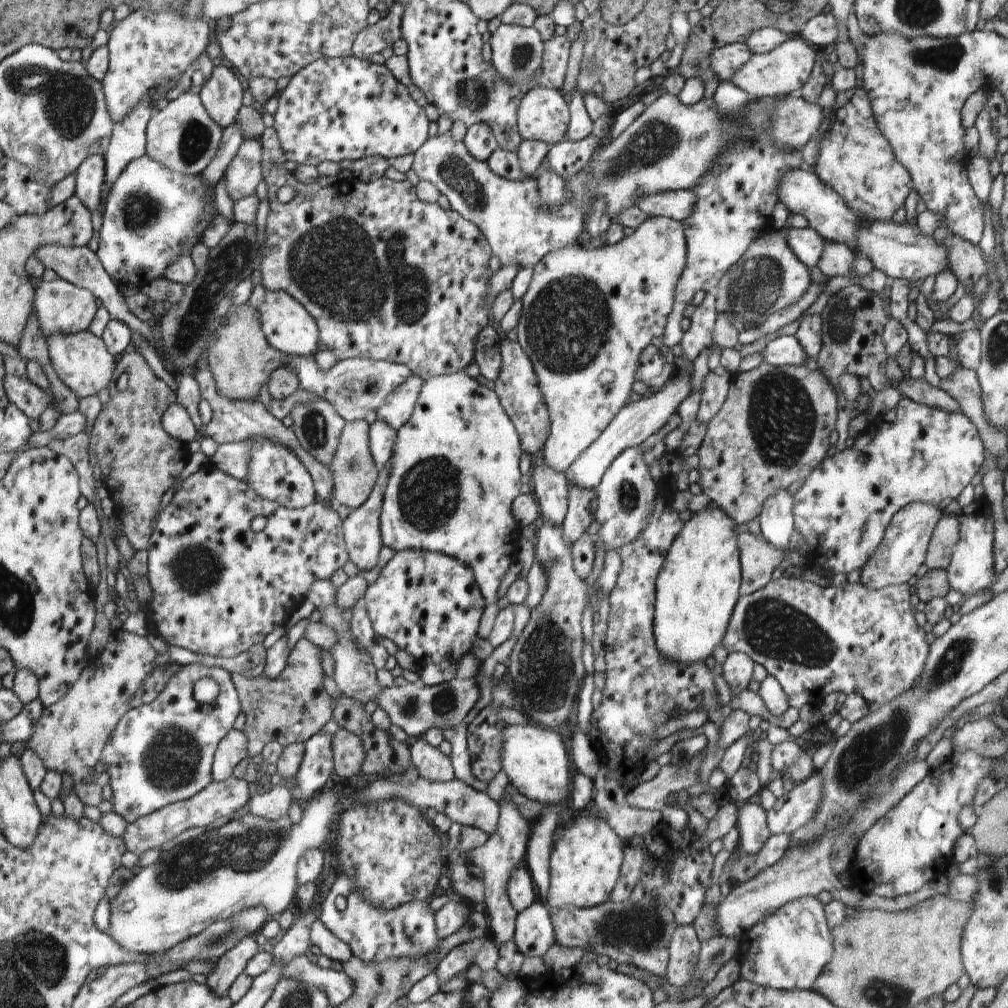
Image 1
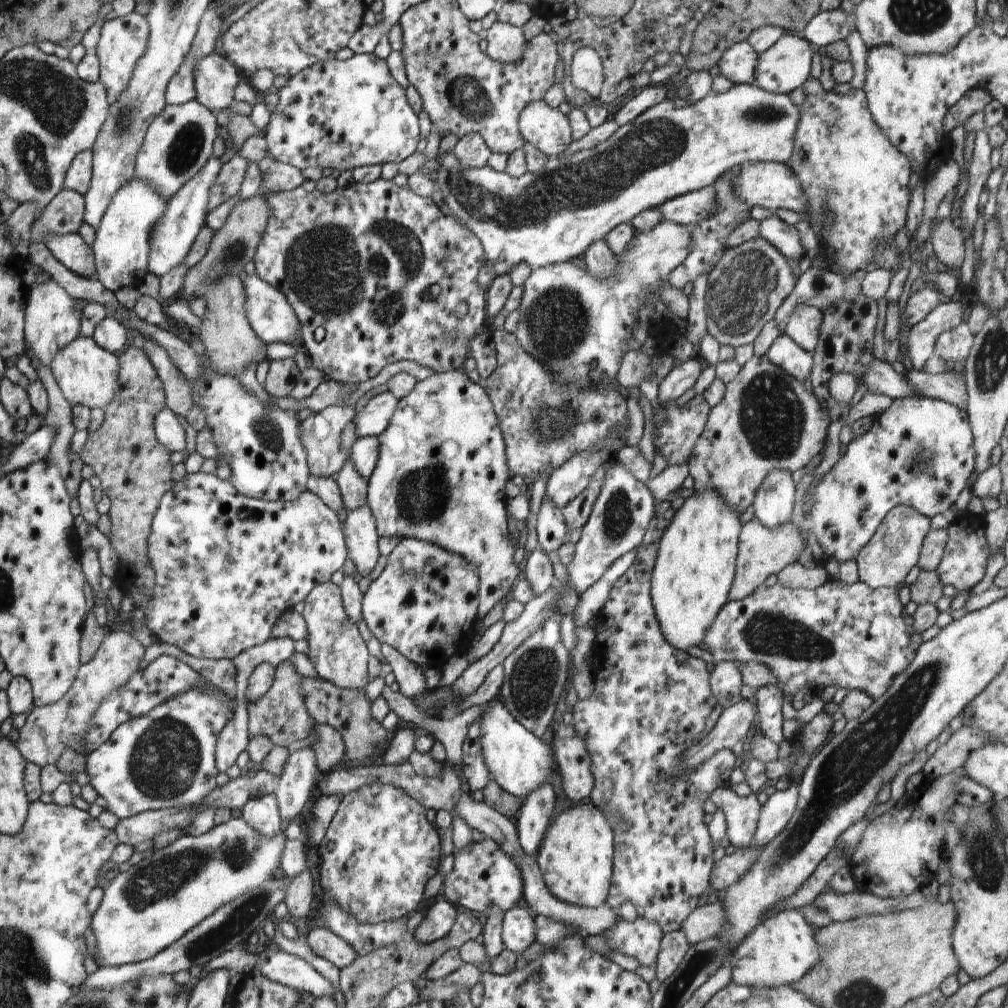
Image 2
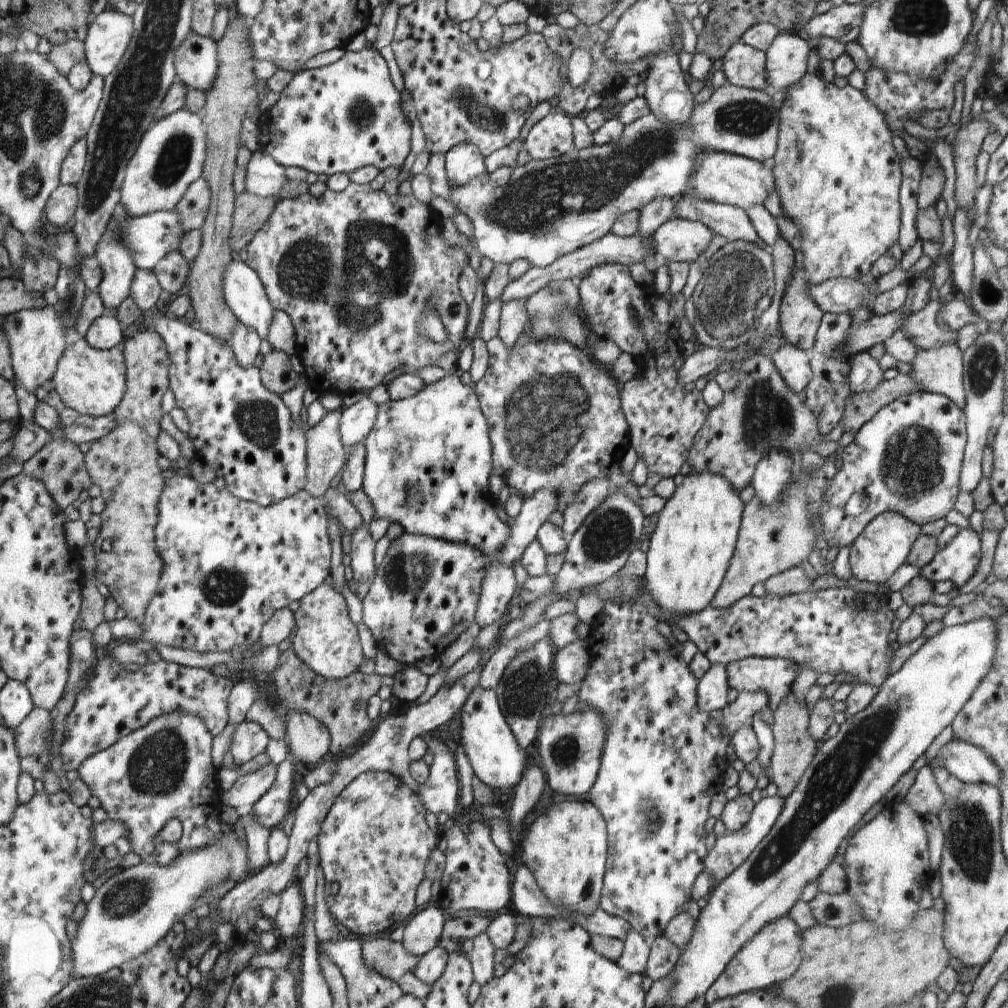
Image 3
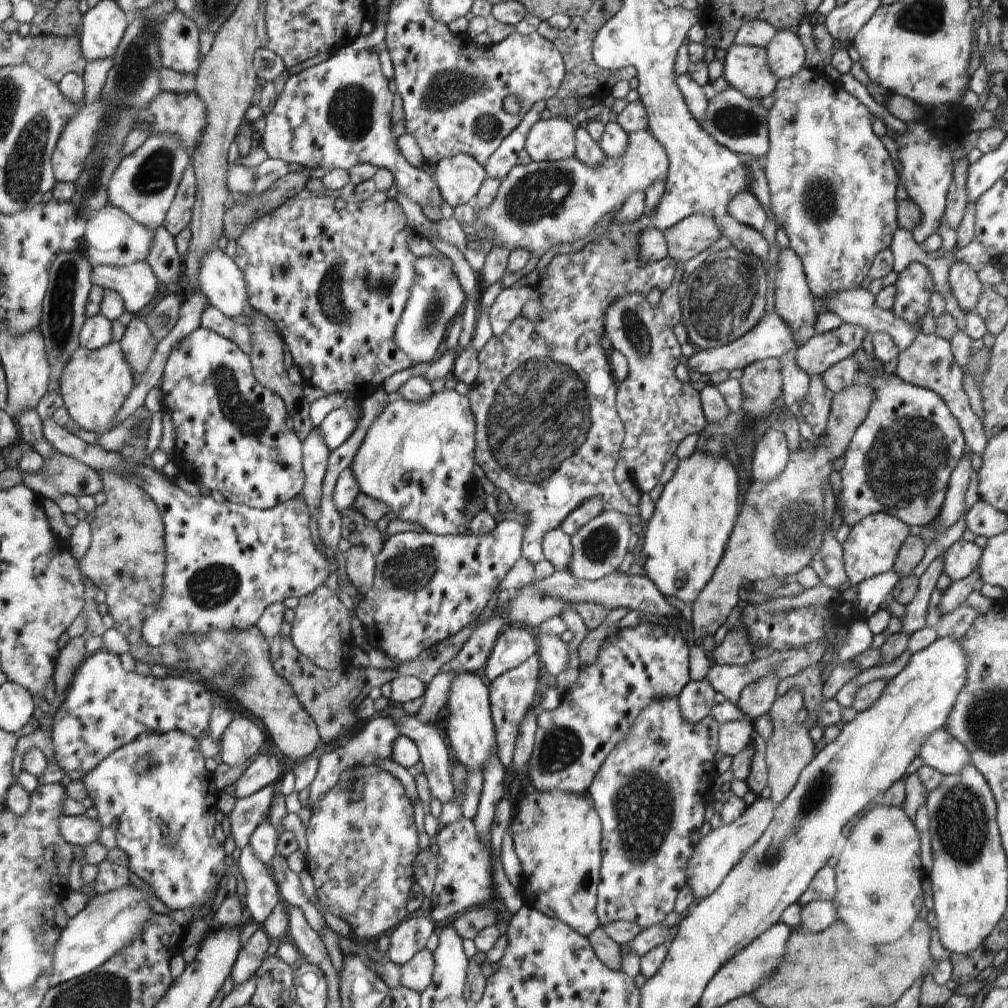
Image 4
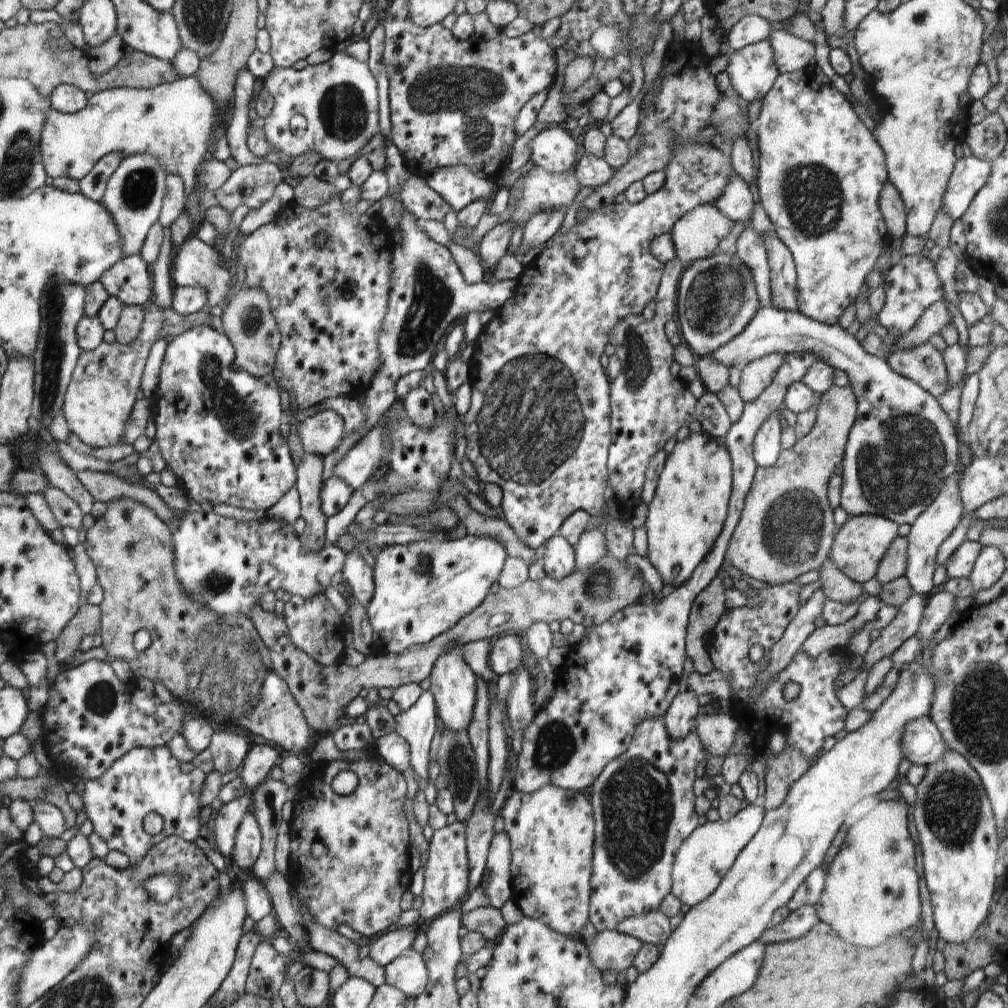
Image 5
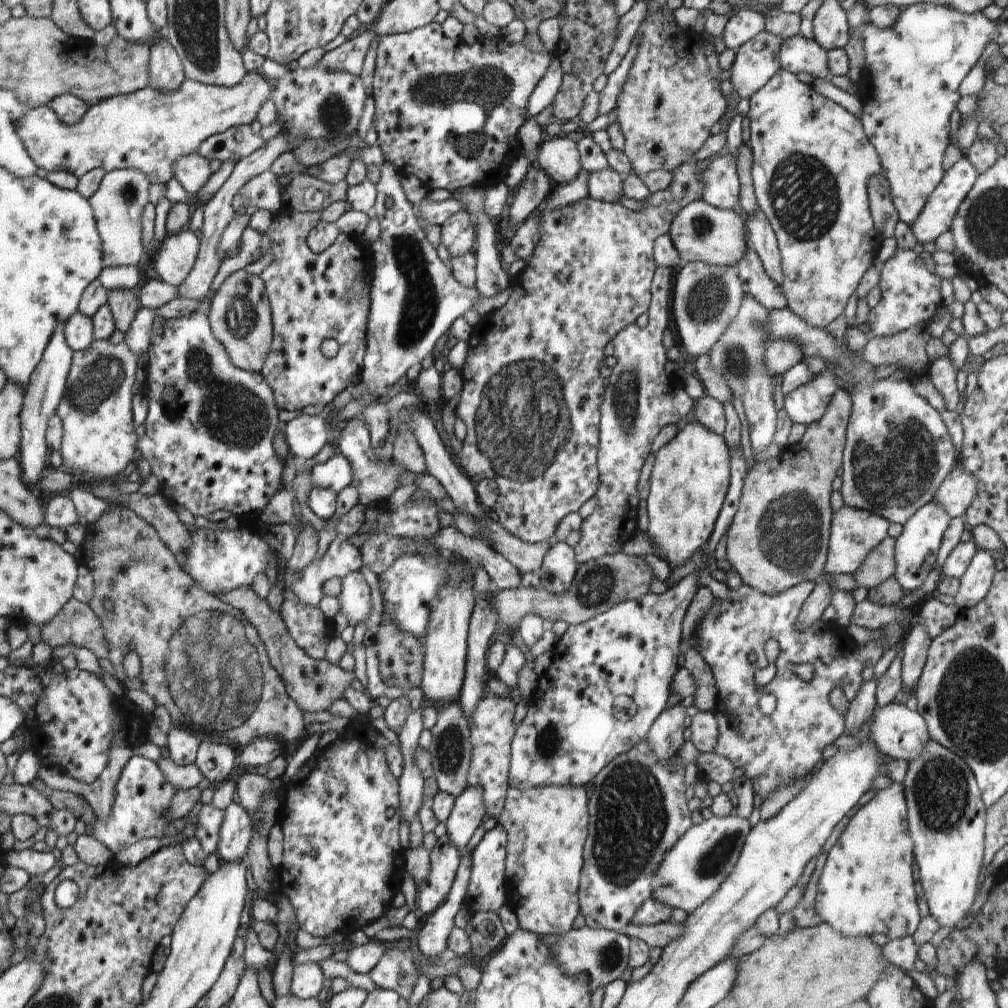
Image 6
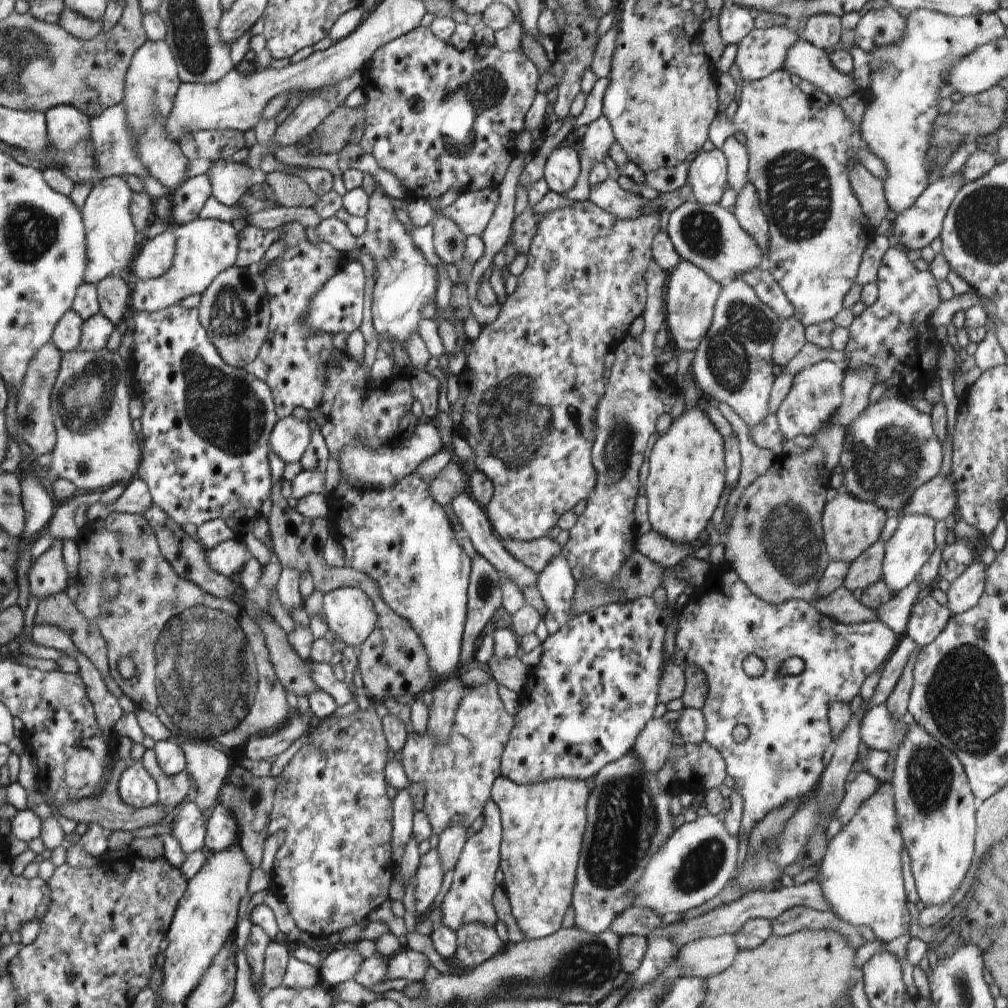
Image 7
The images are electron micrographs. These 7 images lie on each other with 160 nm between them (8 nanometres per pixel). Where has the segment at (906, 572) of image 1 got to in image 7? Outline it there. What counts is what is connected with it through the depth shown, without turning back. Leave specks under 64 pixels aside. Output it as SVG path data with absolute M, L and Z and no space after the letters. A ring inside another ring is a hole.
M844 490L826 503L822 513L823 537L830 560L850 564L860 553L879 540L888 513L876 503L860 500Z

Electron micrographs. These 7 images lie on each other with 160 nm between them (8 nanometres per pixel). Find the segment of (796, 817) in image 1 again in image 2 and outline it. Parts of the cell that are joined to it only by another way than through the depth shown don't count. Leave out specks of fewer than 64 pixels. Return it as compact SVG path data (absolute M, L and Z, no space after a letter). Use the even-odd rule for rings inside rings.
M798 784L791 785L783 792L774 792L772 796L768 797L765 804L761 806L759 825L756 826L752 844L748 848L764 847L768 842L772 842L778 834L781 834L796 808L798 800L800 800Z

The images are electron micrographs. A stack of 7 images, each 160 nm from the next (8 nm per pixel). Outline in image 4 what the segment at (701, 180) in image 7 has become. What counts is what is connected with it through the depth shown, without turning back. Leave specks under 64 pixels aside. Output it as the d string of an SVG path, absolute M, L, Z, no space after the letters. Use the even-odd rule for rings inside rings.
M743 190L735 194L729 200L727 213L735 221L752 227L758 232L761 232L767 219L767 212L760 206L751 190Z

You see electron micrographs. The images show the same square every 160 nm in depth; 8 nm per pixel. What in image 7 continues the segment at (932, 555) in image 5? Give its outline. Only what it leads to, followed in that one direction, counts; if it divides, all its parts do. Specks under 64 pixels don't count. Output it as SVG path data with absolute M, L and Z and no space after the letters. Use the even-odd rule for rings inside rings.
M904 515L899 519L898 526L891 534L890 540L885 542L881 570L881 579L892 591L892 594L906 588L910 582L918 577L920 568L928 562L936 547L935 524L936 521L926 515Z

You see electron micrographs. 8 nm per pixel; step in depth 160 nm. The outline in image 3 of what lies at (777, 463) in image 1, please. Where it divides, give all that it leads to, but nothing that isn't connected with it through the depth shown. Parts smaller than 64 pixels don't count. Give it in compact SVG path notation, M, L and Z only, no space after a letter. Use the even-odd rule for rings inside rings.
M749 355L742 362L739 381L736 388L724 393L722 402L710 409L706 420L698 434L694 437L694 444L690 448L687 461L691 466L691 472L708 471L723 476L739 494L749 483L752 483L755 468L766 455L774 449L790 452L797 450L815 451L819 445L823 445L818 423L814 413L794 394L782 376L772 358L766 355Z

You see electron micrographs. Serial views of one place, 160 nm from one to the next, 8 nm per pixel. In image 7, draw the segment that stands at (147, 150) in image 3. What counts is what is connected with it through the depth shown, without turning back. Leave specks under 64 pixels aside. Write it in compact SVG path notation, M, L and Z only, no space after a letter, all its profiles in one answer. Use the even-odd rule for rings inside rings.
M104 176L92 184L80 212L86 230L87 268L84 271L84 283L95 285L112 274L124 274L126 267L135 256L136 232L130 211L130 201L134 192L121 177Z

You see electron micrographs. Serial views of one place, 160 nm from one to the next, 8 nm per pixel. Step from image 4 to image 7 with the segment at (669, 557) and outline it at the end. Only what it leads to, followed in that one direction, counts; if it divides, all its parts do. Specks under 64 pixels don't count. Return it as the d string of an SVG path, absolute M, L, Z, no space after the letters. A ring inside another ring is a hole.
M698 406L685 408L650 450L646 480L647 515L651 528L675 543L696 541L711 519L725 481L724 437Z

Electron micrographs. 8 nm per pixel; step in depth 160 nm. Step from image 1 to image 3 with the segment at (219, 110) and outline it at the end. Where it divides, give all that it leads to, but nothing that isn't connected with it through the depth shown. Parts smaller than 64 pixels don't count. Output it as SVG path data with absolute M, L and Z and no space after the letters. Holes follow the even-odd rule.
M191 31L175 52L177 81L187 88L209 91L218 78L218 47L210 38Z

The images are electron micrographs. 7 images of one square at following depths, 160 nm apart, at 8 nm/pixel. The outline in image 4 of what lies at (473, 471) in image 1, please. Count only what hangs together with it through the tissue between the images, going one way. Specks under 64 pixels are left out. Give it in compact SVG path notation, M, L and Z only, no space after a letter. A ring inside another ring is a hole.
M444 389L433 393L426 402L402 398L388 403L370 425L350 468L360 492L386 503L400 520L416 522L437 535L482 536L492 532L498 522L486 510L477 513L472 520L464 518L464 506L470 500L466 485L474 475L475 444L475 422L469 398L454 389Z

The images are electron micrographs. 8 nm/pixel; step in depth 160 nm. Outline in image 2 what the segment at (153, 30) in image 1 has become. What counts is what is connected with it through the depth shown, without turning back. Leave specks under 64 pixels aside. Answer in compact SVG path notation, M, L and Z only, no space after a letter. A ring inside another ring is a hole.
M138 10L130 12L127 16L110 16L104 26L102 26L102 32L100 32L95 52L100 60L99 82L106 88L108 103L111 105L116 102L116 98L120 98L124 94L124 90L132 82L132 74L135 73L136 66L138 66L140 59L144 56L144 52L148 50L150 33L148 18L146 18L146 15L139 14Z

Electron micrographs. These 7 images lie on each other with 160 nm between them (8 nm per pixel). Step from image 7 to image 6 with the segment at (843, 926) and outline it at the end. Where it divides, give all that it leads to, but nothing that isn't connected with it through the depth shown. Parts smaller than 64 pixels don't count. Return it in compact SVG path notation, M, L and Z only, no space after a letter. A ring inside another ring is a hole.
M820 852L816 856L816 867L813 868L812 876L807 884L803 897L791 910L795 926L800 928L815 927L823 922L815 911L815 898L817 893L818 879L827 859L826 852Z

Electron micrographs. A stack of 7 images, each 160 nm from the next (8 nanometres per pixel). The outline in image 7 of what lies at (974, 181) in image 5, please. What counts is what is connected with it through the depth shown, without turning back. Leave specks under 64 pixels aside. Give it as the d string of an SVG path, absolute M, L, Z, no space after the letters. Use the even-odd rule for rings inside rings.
M961 172L954 173L949 178L940 178L926 187L917 201L896 215L893 232L898 244L903 244L910 250L920 250L928 246L934 238L938 238L943 227L943 220L952 199L956 196L960 187L964 184Z

